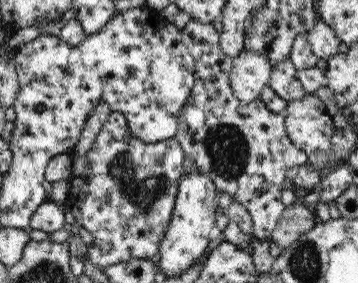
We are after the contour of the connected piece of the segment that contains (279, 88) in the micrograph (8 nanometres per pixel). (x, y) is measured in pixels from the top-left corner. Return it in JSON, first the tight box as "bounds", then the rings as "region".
{"bounds":[269,59,307,101],"region":[[[291,59],[280,61],[272,70],[269,79],[269,88],[272,88],[276,94],[287,101],[295,101],[304,98],[307,93],[297,78],[297,69],[294,67]]]}

